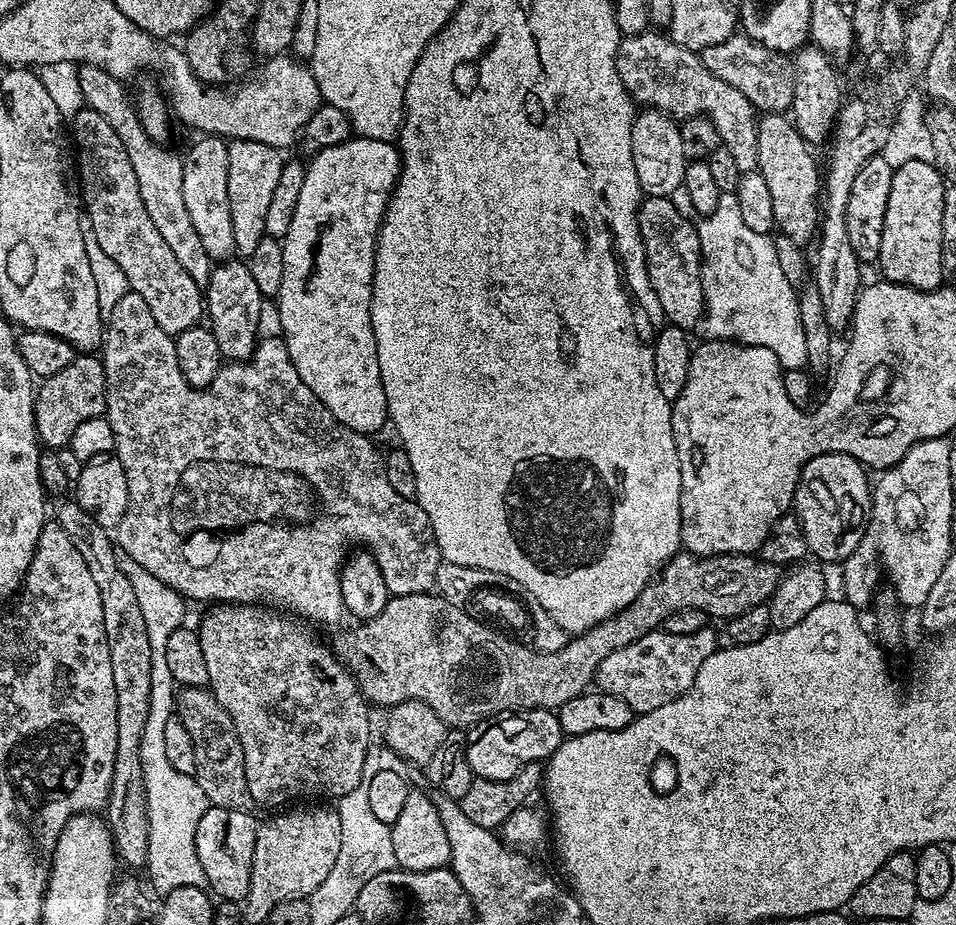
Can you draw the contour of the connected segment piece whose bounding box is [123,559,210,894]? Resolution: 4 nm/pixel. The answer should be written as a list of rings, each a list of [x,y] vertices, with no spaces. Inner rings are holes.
[[[130,559],[123,561],[126,578],[130,578],[130,586],[134,586],[134,594],[138,597],[138,606],[142,609],[142,618],[146,618],[146,634],[150,634],[152,647],[152,669],[150,670],[150,706],[146,714],[146,726],[142,726],[142,738],[138,746],[138,754],[142,754],[142,774],[144,789],[148,803],[148,859],[146,869],[152,879],[152,888],[159,894],[167,894],[182,886],[208,888],[206,873],[202,870],[202,862],[198,862],[198,822],[202,814],[210,807],[206,794],[202,794],[202,786],[198,786],[195,776],[178,774],[169,760],[166,759],[164,730],[166,722],[176,711],[178,685],[170,674],[170,666],[166,666],[166,638],[174,634],[185,623],[185,597],[166,586],[154,574],[142,570],[138,562]]]

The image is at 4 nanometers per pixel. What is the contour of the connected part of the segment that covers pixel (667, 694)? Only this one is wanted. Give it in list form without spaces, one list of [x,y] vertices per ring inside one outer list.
[[[707,627],[698,630],[698,634],[670,634],[663,630],[647,632],[638,638],[638,642],[616,648],[612,654],[602,658],[596,671],[595,687],[606,694],[614,694],[614,698],[622,698],[633,713],[658,710],[658,706],[674,702],[674,698],[686,694],[686,690],[694,686],[694,678],[698,678],[702,662],[710,658],[718,647],[712,631],[711,627]]]

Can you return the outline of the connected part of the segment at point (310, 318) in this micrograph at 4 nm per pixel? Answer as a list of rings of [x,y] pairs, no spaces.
[[[356,136],[344,140],[338,145],[322,149],[311,157],[306,164],[306,182],[302,182],[302,195],[298,198],[298,207],[294,209],[294,219],[290,222],[290,230],[282,238],[284,245],[284,265],[282,266],[282,290],[278,297],[281,314],[282,339],[286,350],[290,350],[290,362],[294,362],[294,370],[298,370],[302,382],[314,390],[314,394],[334,414],[338,422],[342,422],[350,430],[365,434],[376,434],[383,424],[389,423],[386,406],[386,390],[382,390],[382,374],[378,370],[378,354],[374,342],[374,330],[370,318],[372,305],[372,279],[374,278],[374,258],[376,257],[376,239],[380,233],[380,224],[384,220],[384,212],[388,209],[388,200],[396,188],[396,180],[400,177],[400,151],[395,143],[387,140],[371,140]]]

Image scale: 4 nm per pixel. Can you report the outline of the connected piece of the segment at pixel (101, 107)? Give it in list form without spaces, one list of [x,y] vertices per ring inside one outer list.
[[[84,66],[80,68],[80,81],[85,105],[102,114],[102,118],[114,126],[114,134],[122,138],[122,146],[126,146],[126,154],[130,154],[130,166],[134,166],[134,178],[138,178],[138,194],[142,194],[142,202],[146,202],[146,214],[150,214],[150,222],[154,222],[158,234],[162,234],[166,246],[170,246],[174,258],[178,258],[182,270],[186,270],[186,274],[190,274],[196,284],[207,285],[214,262],[210,254],[206,254],[198,233],[194,231],[194,221],[186,210],[186,201],[182,195],[183,159],[167,152],[163,143],[148,137],[133,97],[128,97],[120,78],[112,77],[104,69]]]

